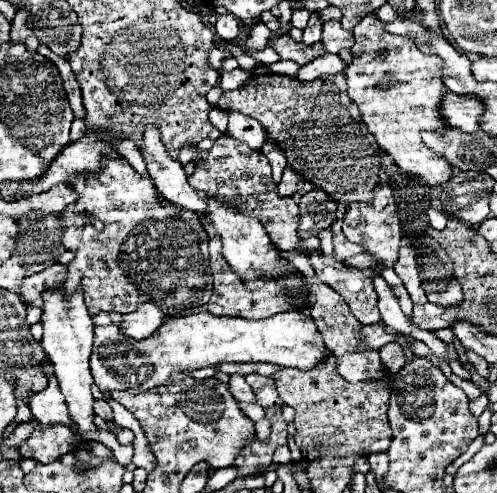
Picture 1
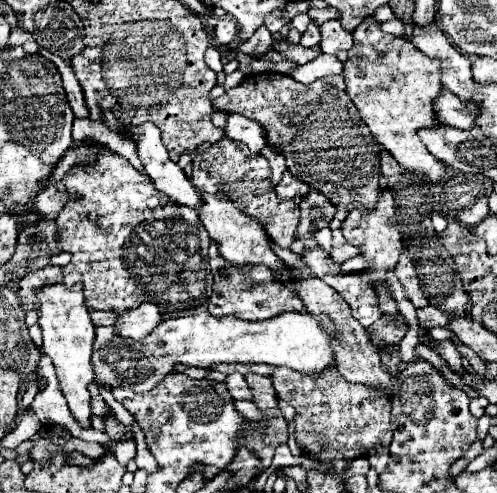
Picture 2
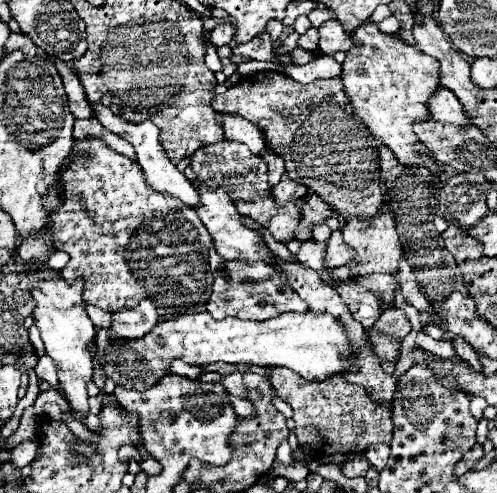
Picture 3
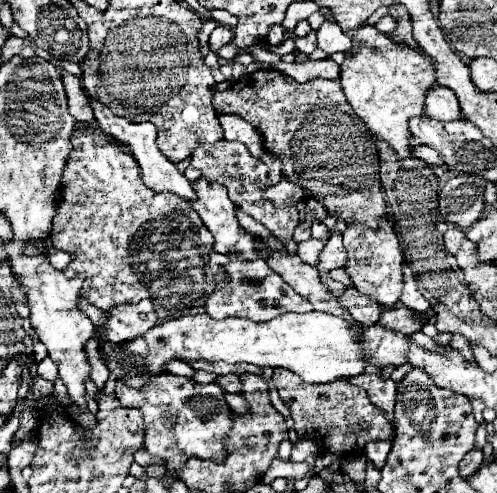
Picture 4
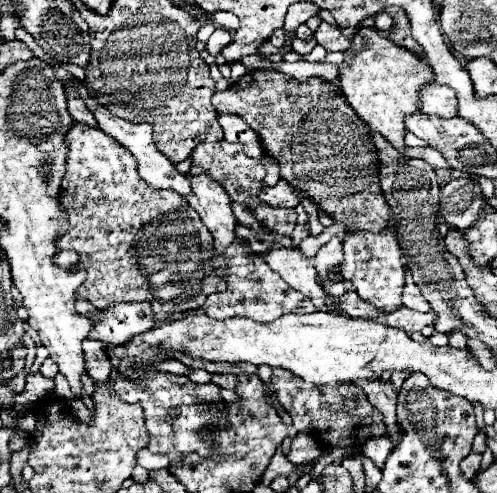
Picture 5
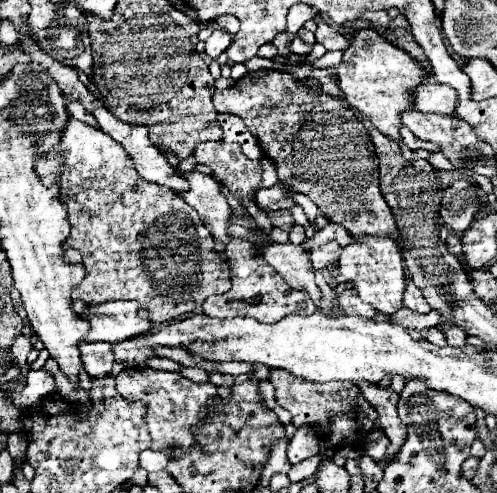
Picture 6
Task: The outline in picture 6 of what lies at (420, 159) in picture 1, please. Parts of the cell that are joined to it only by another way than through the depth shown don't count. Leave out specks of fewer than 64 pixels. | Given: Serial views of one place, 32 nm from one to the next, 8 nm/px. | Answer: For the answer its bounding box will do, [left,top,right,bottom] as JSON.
[338,28,432,146]

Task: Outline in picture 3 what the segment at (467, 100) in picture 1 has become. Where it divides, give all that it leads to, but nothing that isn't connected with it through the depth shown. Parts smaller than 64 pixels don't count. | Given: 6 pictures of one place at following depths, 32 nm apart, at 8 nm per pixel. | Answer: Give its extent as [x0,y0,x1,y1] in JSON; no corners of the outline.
[428,88,472,124]

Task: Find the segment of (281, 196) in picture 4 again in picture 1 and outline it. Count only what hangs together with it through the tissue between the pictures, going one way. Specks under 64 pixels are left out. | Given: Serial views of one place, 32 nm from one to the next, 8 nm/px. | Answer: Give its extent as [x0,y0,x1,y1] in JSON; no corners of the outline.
[278,166,314,196]

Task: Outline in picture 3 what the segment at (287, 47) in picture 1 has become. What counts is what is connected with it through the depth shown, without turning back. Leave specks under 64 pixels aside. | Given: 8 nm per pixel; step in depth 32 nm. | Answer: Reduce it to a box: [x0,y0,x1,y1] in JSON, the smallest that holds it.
[288,46,316,64]

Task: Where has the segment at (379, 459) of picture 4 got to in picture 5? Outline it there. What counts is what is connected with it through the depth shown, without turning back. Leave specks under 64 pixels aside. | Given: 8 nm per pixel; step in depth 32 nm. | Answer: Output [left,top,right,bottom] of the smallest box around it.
[362,438,392,466]

